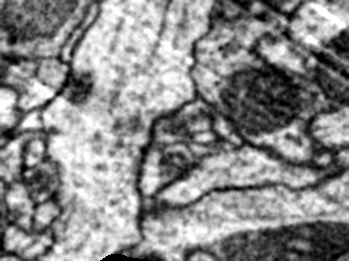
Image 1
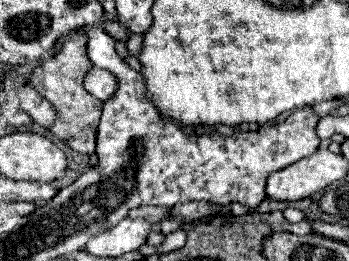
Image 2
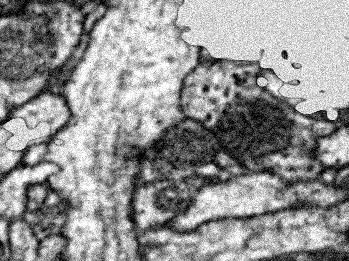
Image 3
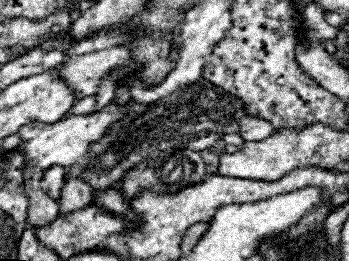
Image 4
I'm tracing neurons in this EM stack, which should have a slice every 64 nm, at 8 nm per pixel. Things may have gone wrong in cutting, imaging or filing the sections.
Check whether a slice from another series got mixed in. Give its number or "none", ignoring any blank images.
2

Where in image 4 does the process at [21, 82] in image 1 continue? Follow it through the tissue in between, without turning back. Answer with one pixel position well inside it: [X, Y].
[83, 73]

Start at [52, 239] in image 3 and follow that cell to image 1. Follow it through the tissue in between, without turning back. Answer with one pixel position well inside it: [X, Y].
[45, 216]

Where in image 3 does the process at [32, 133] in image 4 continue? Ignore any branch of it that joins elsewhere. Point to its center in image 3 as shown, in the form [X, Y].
[9, 199]

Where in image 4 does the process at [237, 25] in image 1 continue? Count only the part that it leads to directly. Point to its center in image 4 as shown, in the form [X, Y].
[257, 62]

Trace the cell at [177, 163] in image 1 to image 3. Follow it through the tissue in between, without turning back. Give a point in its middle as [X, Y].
[155, 204]

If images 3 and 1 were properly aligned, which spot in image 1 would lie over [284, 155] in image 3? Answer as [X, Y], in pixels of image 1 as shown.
[289, 127]

